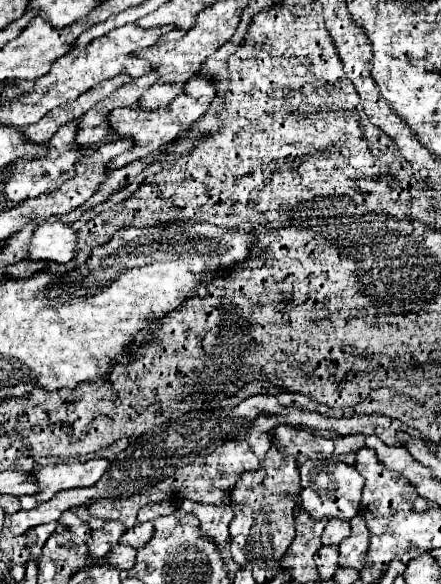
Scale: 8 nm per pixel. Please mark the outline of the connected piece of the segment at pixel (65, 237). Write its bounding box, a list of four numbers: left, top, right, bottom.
[28,221,76,263]

